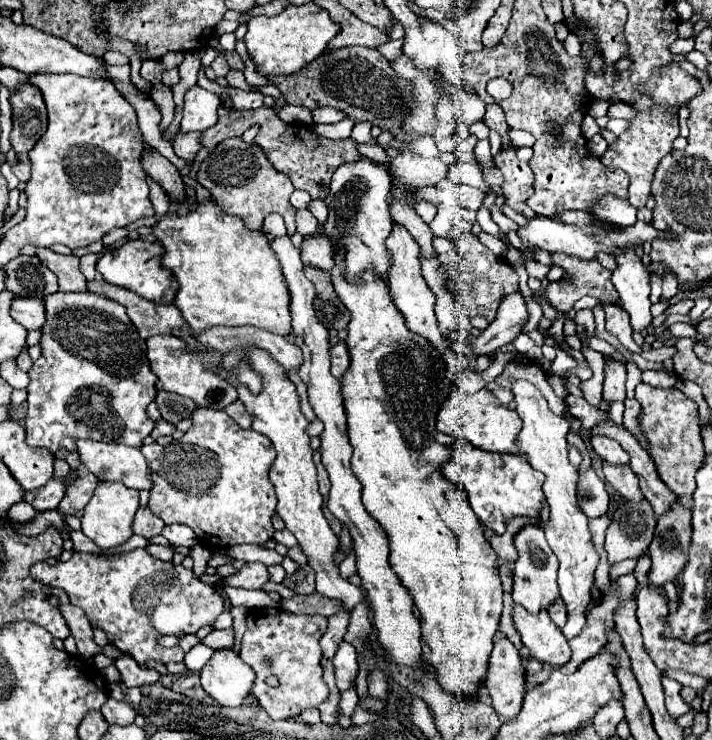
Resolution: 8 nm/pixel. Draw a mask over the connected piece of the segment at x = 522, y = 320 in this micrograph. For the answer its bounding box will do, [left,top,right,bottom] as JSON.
[471,292,529,356]

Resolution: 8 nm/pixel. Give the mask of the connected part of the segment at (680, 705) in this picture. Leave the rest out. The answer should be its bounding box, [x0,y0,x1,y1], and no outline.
[663,676,691,716]

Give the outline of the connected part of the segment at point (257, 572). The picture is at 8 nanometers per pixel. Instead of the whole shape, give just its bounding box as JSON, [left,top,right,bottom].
[225,562,269,590]

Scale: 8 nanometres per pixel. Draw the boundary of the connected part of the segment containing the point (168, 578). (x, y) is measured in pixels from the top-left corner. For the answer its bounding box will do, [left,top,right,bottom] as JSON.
[31,548,225,664]

